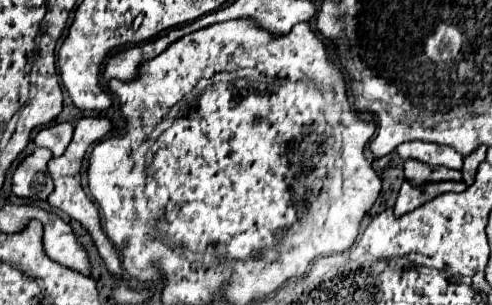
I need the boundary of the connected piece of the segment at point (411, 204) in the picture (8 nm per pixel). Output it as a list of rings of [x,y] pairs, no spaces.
[[[405,181],[401,185],[397,203],[395,203],[395,215],[405,215],[429,199],[437,197],[439,193],[447,191],[465,191],[467,185],[463,181],[437,181],[437,183],[423,183],[423,185],[413,185],[411,181]]]

